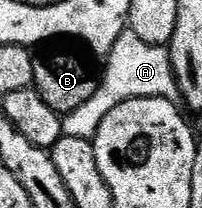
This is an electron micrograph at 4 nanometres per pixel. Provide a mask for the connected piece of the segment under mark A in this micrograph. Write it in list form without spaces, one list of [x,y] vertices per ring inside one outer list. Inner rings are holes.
[[[124,31],[112,42],[104,76],[96,95],[84,103],[84,107],[76,107],[76,111],[65,114],[62,119],[62,132],[67,137],[91,140],[98,134],[100,123],[108,119],[108,111],[120,107],[120,103],[131,101],[137,97],[163,97],[169,101],[179,100],[177,79],[174,77],[174,68],[170,62],[169,48],[152,43],[144,43],[140,35]]]

